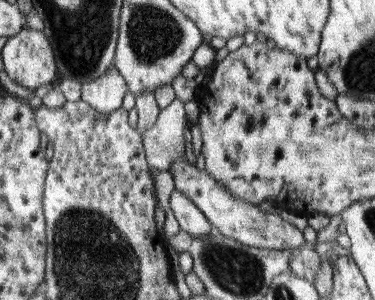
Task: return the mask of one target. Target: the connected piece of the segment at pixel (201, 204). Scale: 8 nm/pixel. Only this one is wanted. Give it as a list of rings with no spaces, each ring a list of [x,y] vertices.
[[[186,156],[174,162],[169,170],[173,176],[175,189],[192,200],[193,204],[208,219],[208,223],[212,224],[223,236],[228,236],[245,246],[270,250],[284,251],[286,248],[290,250],[305,245],[303,232],[300,232],[296,226],[285,222],[278,213],[262,212],[258,206],[232,195],[224,185],[218,184],[218,181],[211,178],[205,170],[200,170],[190,164]]]

